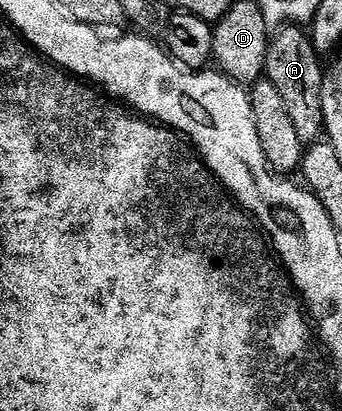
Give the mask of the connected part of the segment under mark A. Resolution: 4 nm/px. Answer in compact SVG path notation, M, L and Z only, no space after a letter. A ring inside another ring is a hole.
M285 25L272 36L267 61L265 62L264 78L279 89L283 96L283 102L287 104L287 113L291 113L291 121L295 124L295 133L299 133L299 141L302 145L316 143L322 138L325 129L323 117L323 81L325 71L322 56L313 47L313 40L305 35L300 26ZM278 34L278 35L277 35Z

